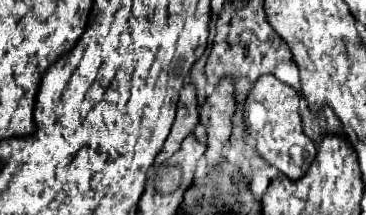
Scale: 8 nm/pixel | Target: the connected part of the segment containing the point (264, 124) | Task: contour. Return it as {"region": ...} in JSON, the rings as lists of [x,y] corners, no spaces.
{"region":[[[266,75],[254,83],[244,105],[246,131],[256,141],[256,151],[266,163],[274,165],[290,179],[300,179],[316,157],[316,147],[312,139],[306,137],[302,131],[298,103],[300,99],[290,85],[278,81],[274,75]]]}

